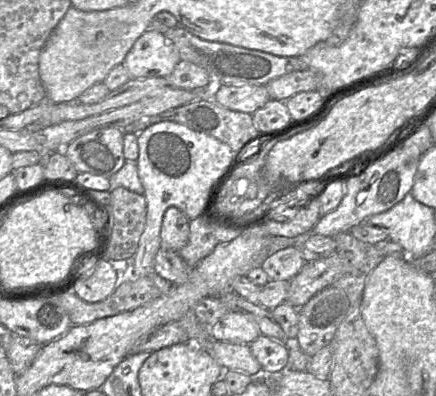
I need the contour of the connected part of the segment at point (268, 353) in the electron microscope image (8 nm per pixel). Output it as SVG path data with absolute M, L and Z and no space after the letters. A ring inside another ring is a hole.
M260 335L249 346L263 371L281 372L285 369L288 363L289 351L283 343Z

